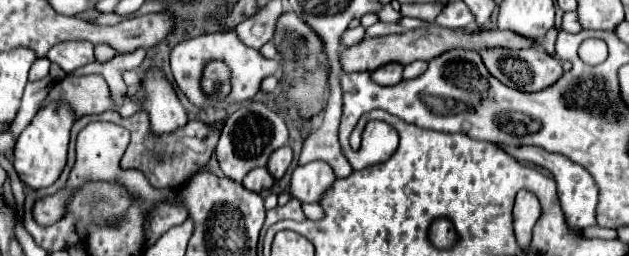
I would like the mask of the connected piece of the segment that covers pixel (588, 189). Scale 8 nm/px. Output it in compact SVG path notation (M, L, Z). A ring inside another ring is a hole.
M496 143L496 147L502 147L502 151L506 153L512 153L514 159L518 161L528 161L528 163L534 163L534 165L540 165L540 167L546 167L556 183L558 183L558 195L560 195L560 203L562 203L562 211L566 215L566 221L572 225L572 227L590 227L590 225L596 225L596 207L598 204L598 187L592 179L592 176L580 167L580 165L574 165L568 157L564 155L558 155L558 153L548 153L544 151L542 147L534 147L534 145L528 145L528 147L510 147L510 145L502 145L502 143Z

